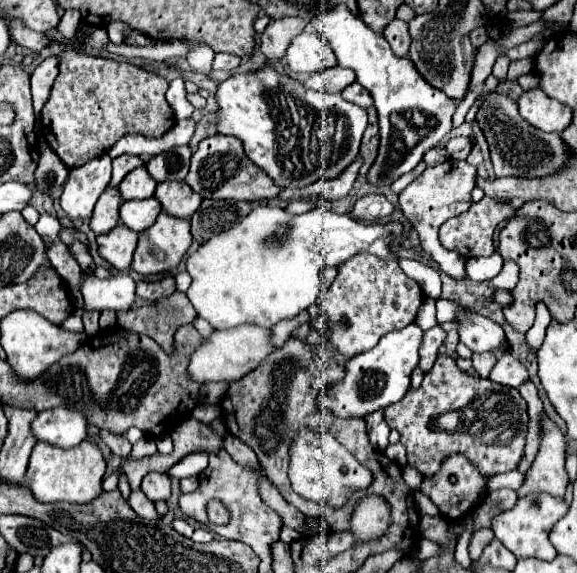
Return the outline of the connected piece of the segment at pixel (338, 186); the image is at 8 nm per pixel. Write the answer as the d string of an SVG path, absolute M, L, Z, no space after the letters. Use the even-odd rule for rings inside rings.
M358 158L356 162L352 162L352 164L350 164L340 176L336 176L334 180L322 179L306 187L296 189L296 194L298 194L298 198L296 199L316 199L319 197L319 194L324 200L344 198L344 196L350 192L352 184L354 184L354 180L356 180L356 174L358 174L358 170L360 170L360 166L362 166L362 158Z

